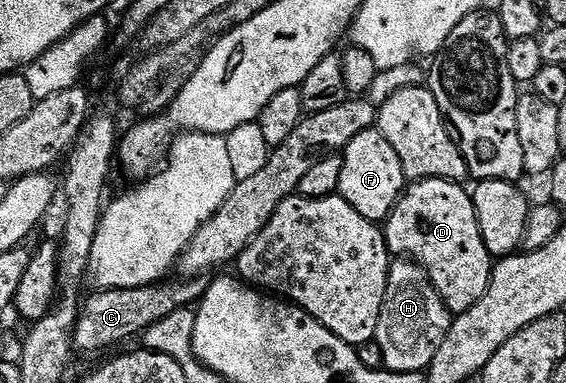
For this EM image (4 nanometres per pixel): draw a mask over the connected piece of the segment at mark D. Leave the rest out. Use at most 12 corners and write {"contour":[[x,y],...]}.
{"contour":[[406,185],[385,242],[429,274],[449,313],[483,300],[495,259],[473,195]]}

